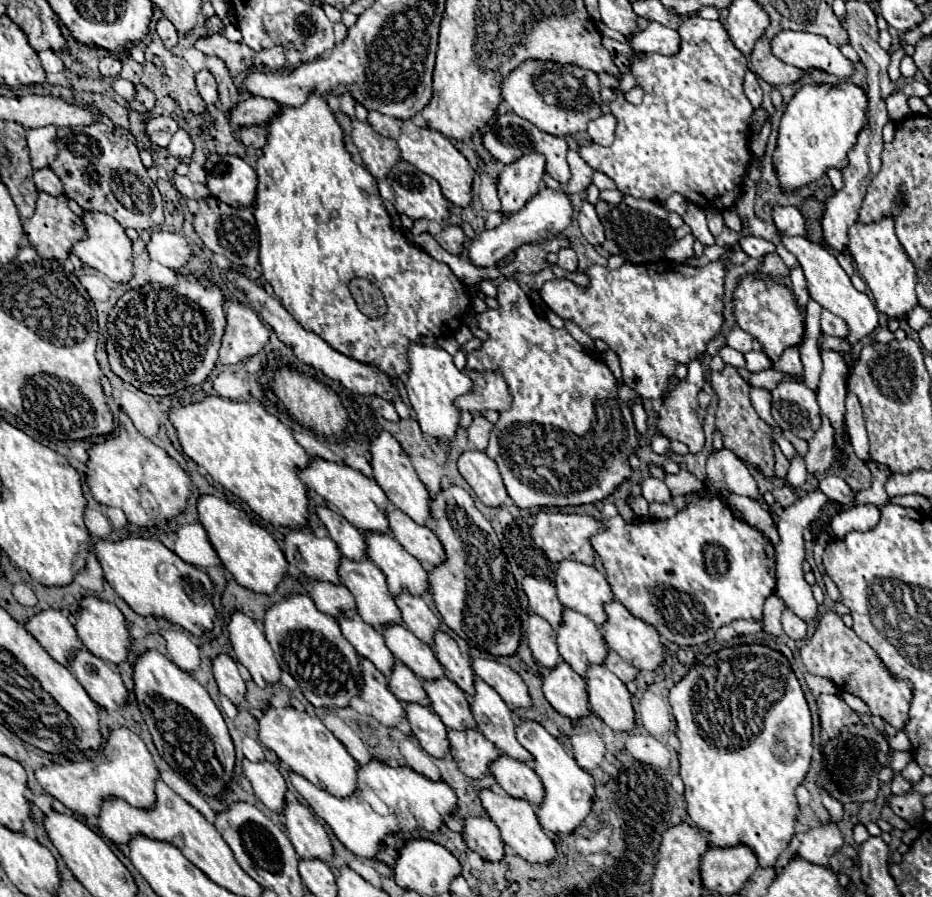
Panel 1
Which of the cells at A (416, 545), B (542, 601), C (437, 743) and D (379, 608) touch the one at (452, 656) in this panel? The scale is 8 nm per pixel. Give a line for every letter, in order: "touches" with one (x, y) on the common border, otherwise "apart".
A: apart
B: apart
C: apart
D: apart

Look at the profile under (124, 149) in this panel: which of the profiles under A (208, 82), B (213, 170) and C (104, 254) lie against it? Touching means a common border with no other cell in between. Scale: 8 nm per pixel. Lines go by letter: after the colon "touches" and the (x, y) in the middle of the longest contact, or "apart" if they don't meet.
A: apart
B: apart
C: touches (107, 215)

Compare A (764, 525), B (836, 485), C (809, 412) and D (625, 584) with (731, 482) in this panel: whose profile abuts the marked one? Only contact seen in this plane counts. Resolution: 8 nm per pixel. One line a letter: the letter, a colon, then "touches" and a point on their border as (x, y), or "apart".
A: touches (742, 496)
B: apart
C: apart
D: touches (715, 492)

